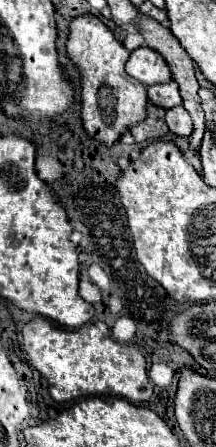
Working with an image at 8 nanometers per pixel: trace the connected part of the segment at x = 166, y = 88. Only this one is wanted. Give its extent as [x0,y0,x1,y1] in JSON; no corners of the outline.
[147,81,181,109]

